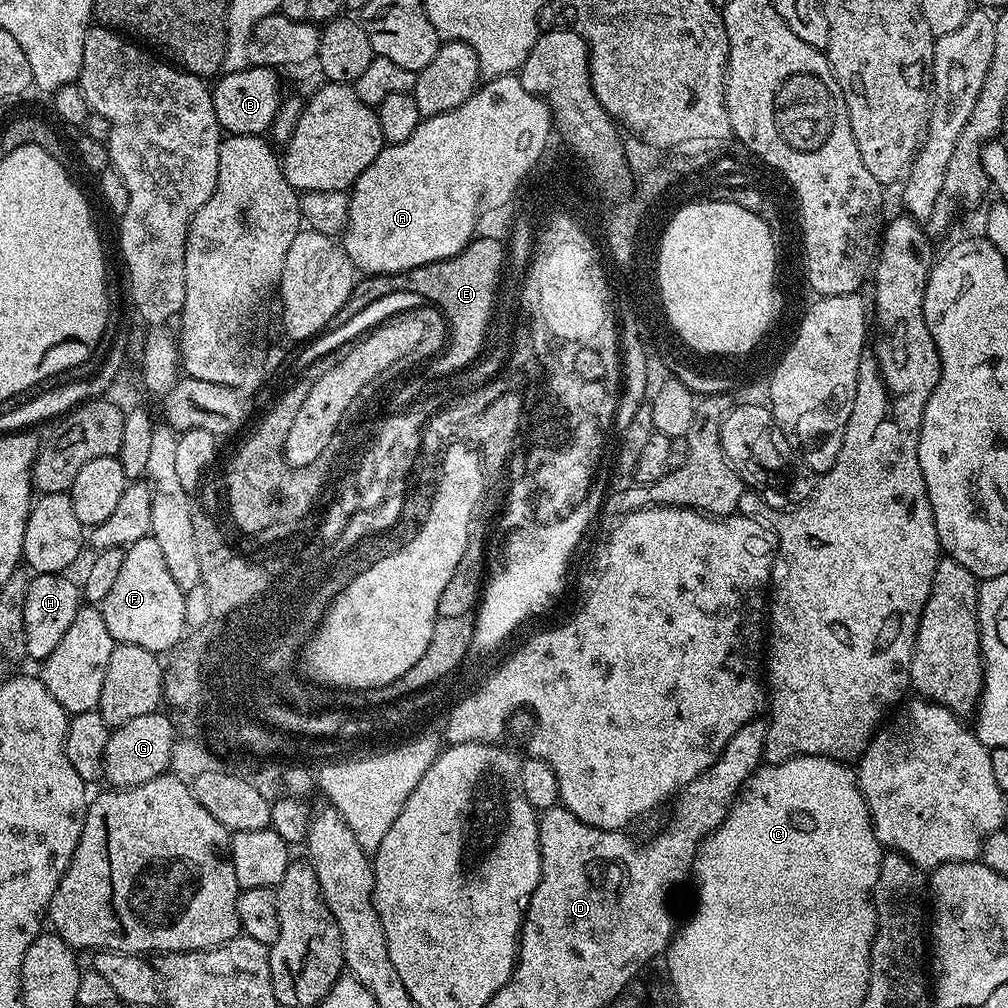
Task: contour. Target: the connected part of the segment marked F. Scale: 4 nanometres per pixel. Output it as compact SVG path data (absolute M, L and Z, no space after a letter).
M151 535L143 536L138 542L128 545L122 570L110 594L106 594L102 605L104 621L110 630L113 641L122 644L140 645L146 633L150 632L152 623L172 616L174 604L184 604L185 592L174 582L166 567L166 558L162 558L162 549Z

